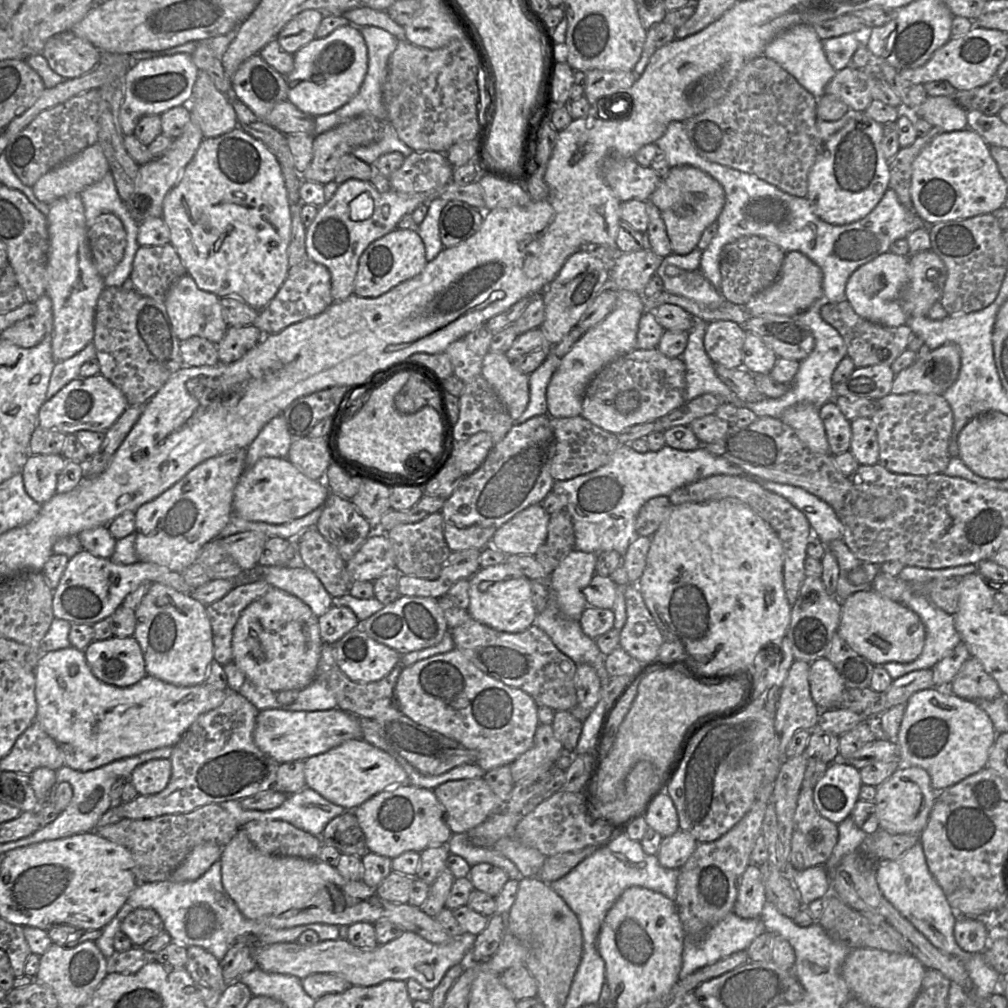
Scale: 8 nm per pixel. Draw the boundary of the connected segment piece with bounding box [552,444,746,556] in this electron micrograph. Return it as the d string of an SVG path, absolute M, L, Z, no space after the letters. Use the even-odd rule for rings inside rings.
M631 444L618 448L611 460L599 469L576 476L569 480L555 481L552 491L564 494L567 498L565 510L571 517L575 534L575 550L599 554L606 551L616 551L624 556L629 545L636 538L635 522L640 508L651 498L667 496L677 488L694 483L698 480L718 475L746 475L742 468L731 464L724 458L708 452L703 446L691 451L674 449L665 445L659 451L636 452Z

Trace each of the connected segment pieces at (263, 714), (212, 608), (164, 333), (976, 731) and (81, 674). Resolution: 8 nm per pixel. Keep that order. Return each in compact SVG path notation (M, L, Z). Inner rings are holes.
M282 708L259 711L253 738L256 746L279 764L306 760L322 754L347 740L360 739L358 717L339 708L321 711L290 711Z
M264 579L238 582L223 598L206 606L213 634L213 657L222 666L233 661L233 630L240 614L270 587Z
M129 282L122 287L106 287L101 293L93 338L100 374L123 392L129 406L145 405L174 372L184 367L179 341L164 300L139 294Z
M931 688L909 698L894 742L900 751L901 766L924 769L930 776L933 789L939 793L986 768L997 735L990 717L977 704L947 692L947 688Z
M72 646L41 653L35 669L36 721L57 743L64 755L65 766L82 772L158 748L173 748L201 714L220 706L231 692L236 691L229 688L215 689L207 683L188 687L176 686L148 674L128 687L109 685L93 675L84 650ZM73 664L79 668L75 676L69 673Z

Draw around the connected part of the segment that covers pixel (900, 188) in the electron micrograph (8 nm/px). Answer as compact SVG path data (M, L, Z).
M933 126L926 135L918 136L910 146L901 147L889 162L889 187L896 192L899 201L908 210L912 210L910 187L913 161L921 150L941 132L944 131L940 127Z

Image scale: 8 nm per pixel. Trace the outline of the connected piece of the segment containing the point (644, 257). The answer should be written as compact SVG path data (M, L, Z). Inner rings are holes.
M651 249L620 253L609 272L607 286L642 293L645 286L656 274L663 258Z

